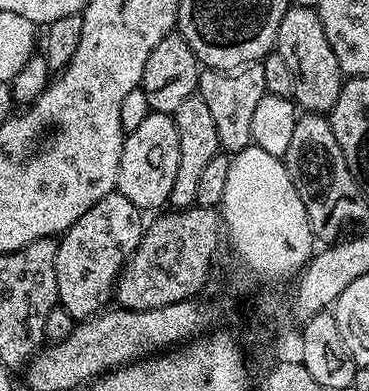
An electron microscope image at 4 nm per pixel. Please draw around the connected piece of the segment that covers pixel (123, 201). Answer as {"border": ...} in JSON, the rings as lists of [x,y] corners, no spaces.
{"border":[[[116,191],[103,195],[87,215],[79,215],[77,222],[57,241],[55,283],[60,308],[75,319],[88,319],[110,304],[117,277],[145,234],[147,225],[144,220],[141,222],[141,217],[142,210]]]}

